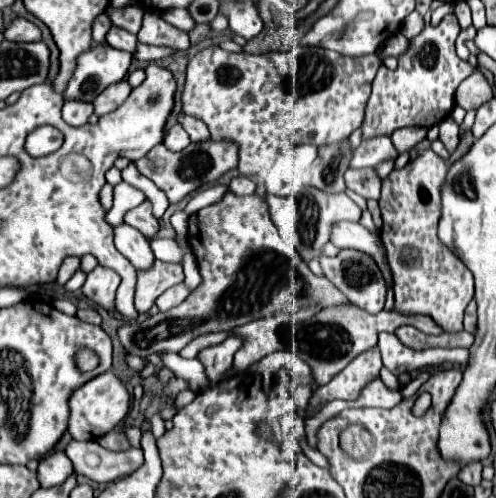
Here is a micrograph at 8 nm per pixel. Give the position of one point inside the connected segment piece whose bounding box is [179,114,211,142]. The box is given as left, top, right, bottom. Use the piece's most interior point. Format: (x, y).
(197, 130)

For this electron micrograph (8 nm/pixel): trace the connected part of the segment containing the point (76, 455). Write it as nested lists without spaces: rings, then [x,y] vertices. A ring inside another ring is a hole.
[[[71,440],[65,448],[71,458],[75,472],[87,476],[93,482],[115,482],[123,476],[133,474],[143,466],[143,450],[133,448],[125,452],[111,452],[97,442],[77,442]]]

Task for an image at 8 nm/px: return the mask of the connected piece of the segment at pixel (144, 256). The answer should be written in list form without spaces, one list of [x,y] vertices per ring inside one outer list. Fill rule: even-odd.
[[[119,224],[115,230],[115,246],[117,250],[129,258],[129,262],[137,268],[149,268],[153,264],[153,252],[149,250],[149,240],[133,226],[129,224]]]

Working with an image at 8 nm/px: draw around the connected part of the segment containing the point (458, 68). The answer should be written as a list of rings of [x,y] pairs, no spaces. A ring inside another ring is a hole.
[[[447,14],[439,26],[425,26],[417,38],[411,40],[409,50],[399,56],[397,70],[379,68],[373,80],[373,94],[367,102],[363,140],[391,136],[403,126],[435,126],[449,116],[455,106],[457,86],[469,78],[477,68],[455,54],[455,38],[459,34],[455,14]]]

